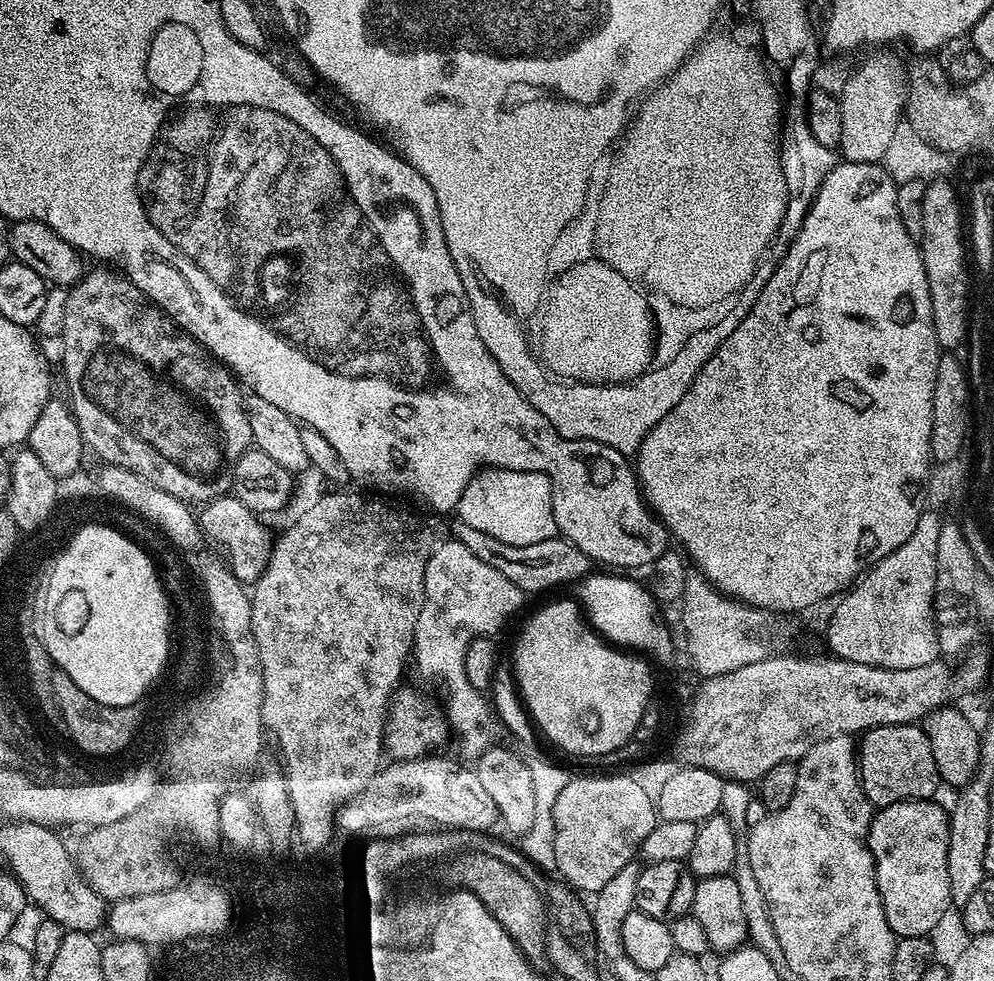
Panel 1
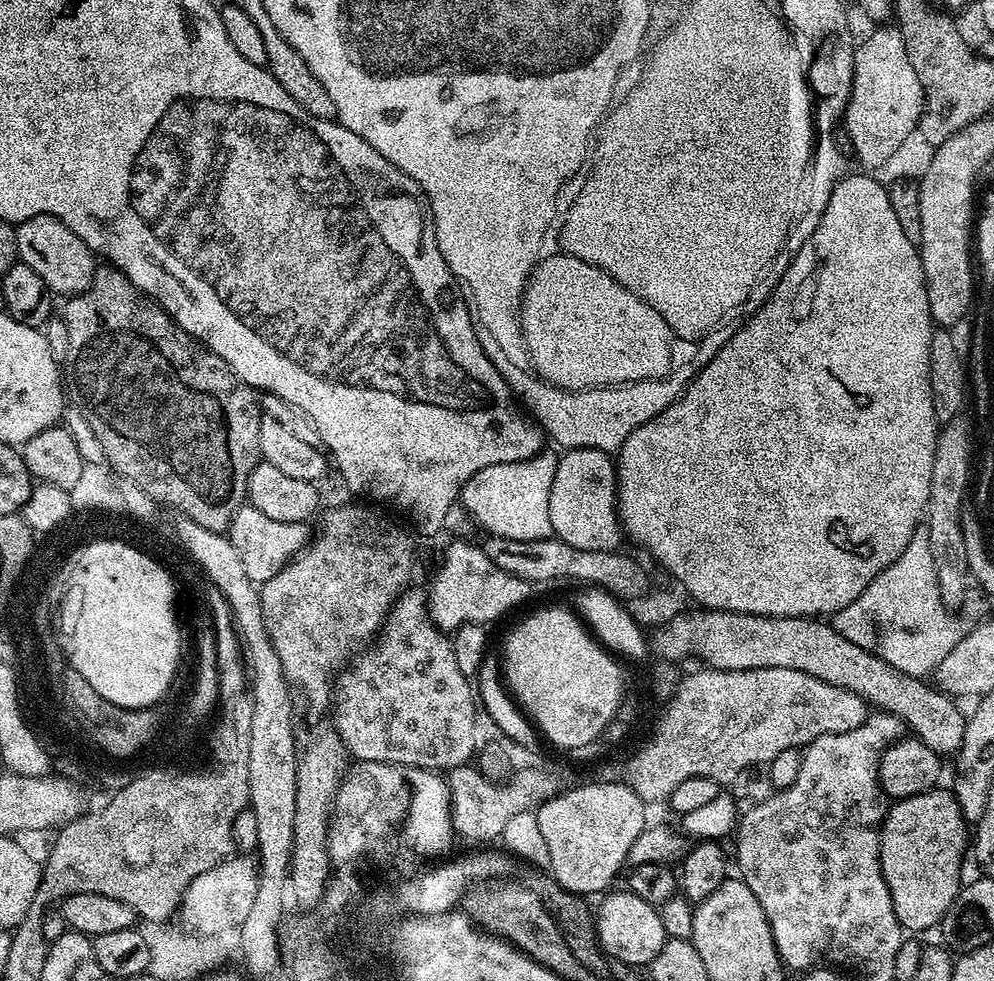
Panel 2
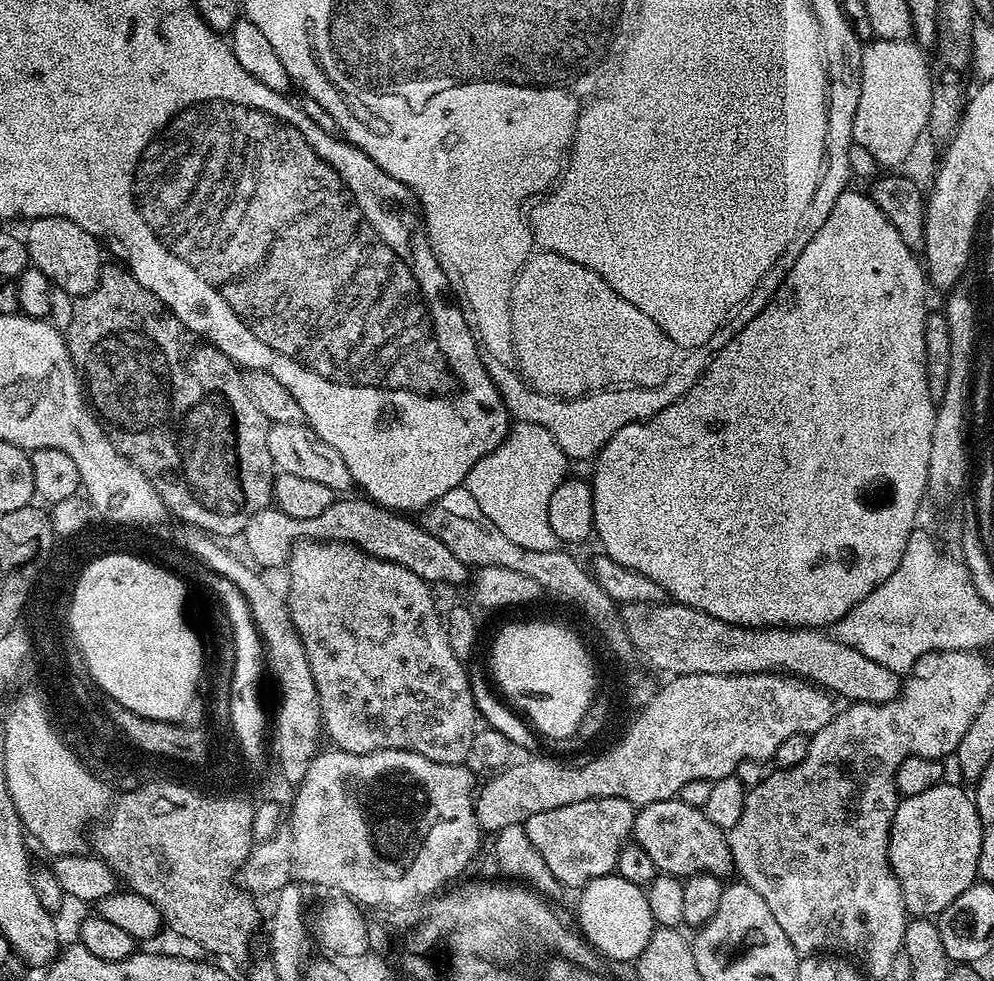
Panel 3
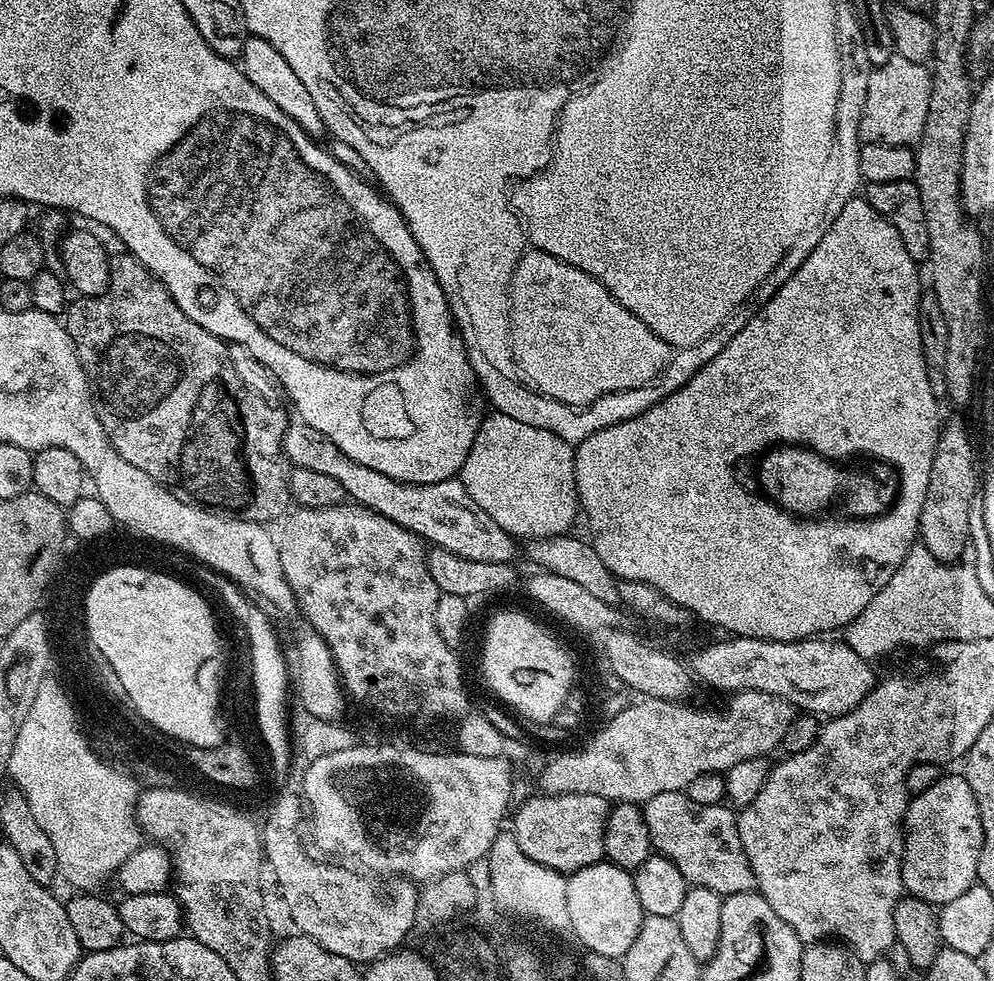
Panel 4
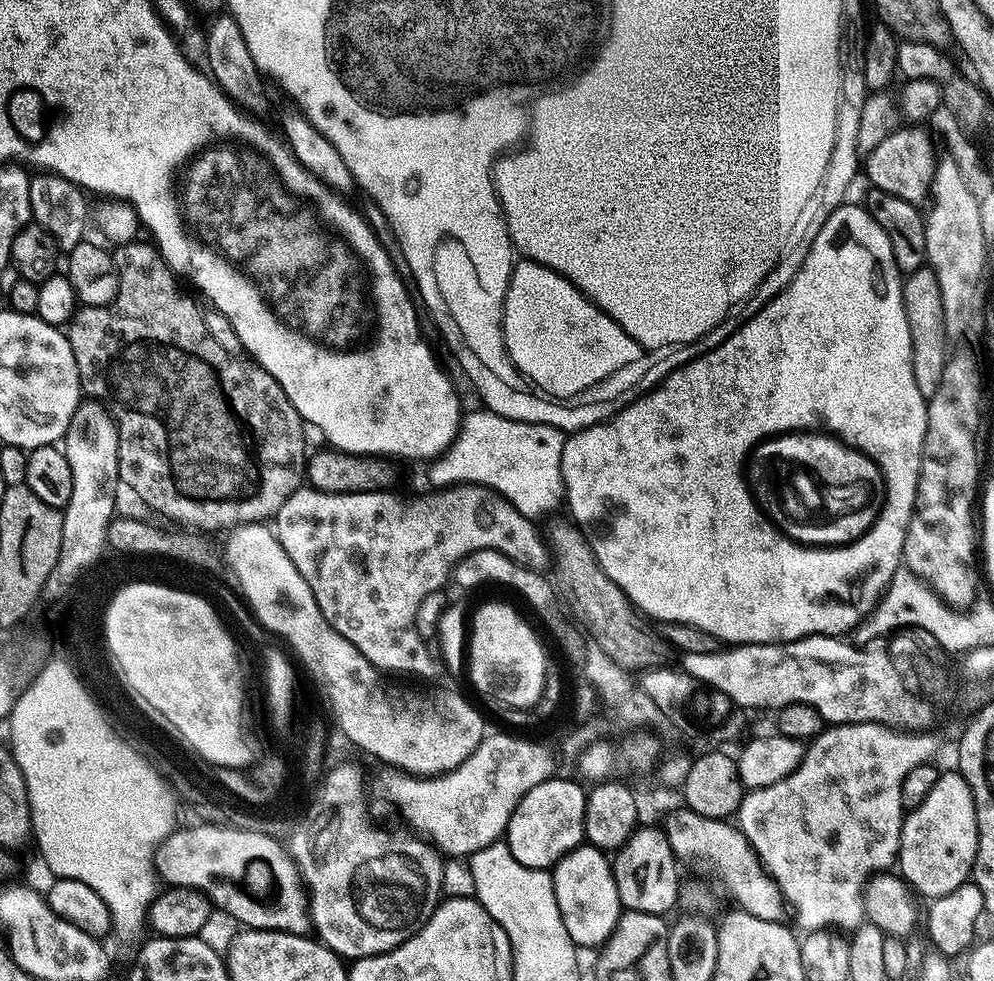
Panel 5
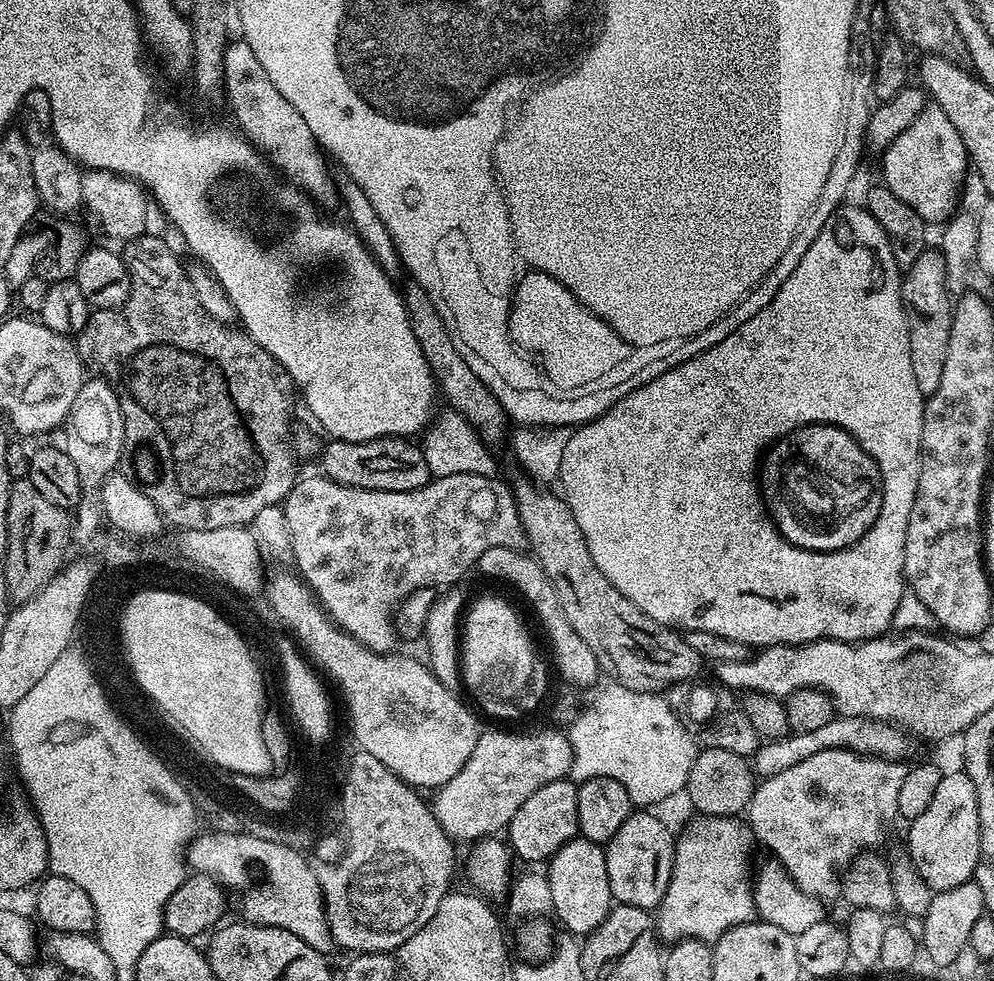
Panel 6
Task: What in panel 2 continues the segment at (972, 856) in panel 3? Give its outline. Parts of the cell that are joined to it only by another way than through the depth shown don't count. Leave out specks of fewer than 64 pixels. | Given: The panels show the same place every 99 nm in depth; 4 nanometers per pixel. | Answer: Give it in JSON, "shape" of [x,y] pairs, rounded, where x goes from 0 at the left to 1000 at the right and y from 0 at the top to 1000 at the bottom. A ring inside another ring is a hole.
{"shape":[[[943,801],[937,803],[932,809],[920,809],[920,813],[911,813],[910,815],[902,815],[894,823],[891,831],[889,831],[889,840],[885,844],[885,882],[887,883],[887,891],[891,895],[891,903],[895,907],[895,915],[899,919],[899,932],[909,948],[914,951],[930,950],[933,946],[941,947],[949,938],[952,928],[960,919],[960,915],[966,910],[968,904],[968,896],[966,897],[966,884],[970,881],[970,867],[976,864],[976,844],[972,839],[968,826],[964,822],[961,809],[953,802]]]}

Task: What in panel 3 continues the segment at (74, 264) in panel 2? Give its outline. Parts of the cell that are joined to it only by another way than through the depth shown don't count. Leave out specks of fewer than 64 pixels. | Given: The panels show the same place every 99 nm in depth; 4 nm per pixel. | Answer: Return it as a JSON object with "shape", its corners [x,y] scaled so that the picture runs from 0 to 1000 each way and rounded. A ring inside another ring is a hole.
{"shape":[[[47,220],[37,224],[27,225],[25,236],[22,236],[22,246],[28,256],[31,272],[42,275],[46,283],[50,283],[53,295],[65,298],[69,304],[86,302],[99,292],[103,264],[103,250],[96,241],[93,241],[78,226],[70,226],[70,222]]]}

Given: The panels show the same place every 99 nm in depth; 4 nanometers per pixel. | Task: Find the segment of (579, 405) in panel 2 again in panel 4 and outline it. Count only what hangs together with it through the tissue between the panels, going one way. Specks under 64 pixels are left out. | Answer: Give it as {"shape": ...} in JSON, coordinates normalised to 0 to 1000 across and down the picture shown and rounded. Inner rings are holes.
{"shape":[[[667,381],[664,387],[661,387],[661,391],[656,392],[654,397],[602,406],[597,413],[590,413],[581,418],[552,411],[550,407],[544,408],[542,404],[537,404],[529,399],[497,400],[497,410],[494,415],[505,422],[513,422],[513,426],[517,426],[520,430],[529,430],[529,434],[541,434],[541,438],[553,438],[553,442],[561,442],[561,446],[578,455],[590,446],[594,446],[594,442],[598,442],[602,438],[610,438],[610,434],[622,434],[622,430],[642,426],[642,422],[654,418],[654,414],[666,410],[666,406],[678,402],[678,398],[688,393],[694,385],[698,385],[698,381],[690,381],[690,385],[688,385],[688,381]]]}

